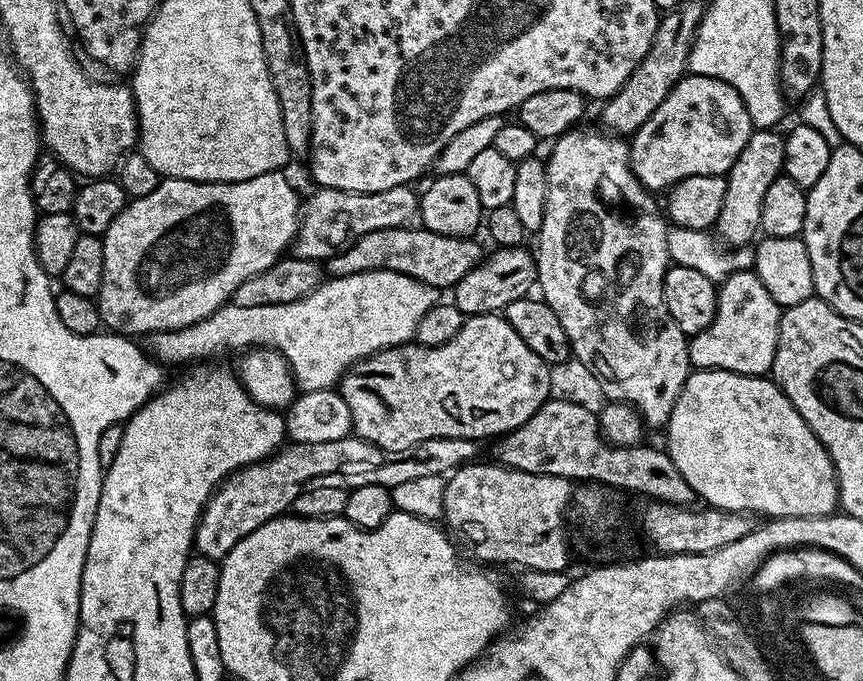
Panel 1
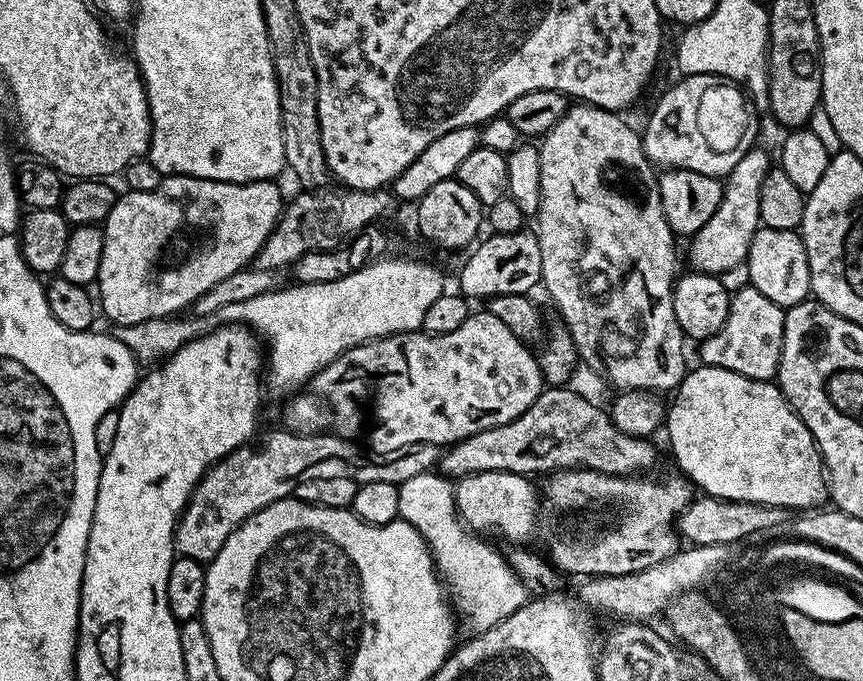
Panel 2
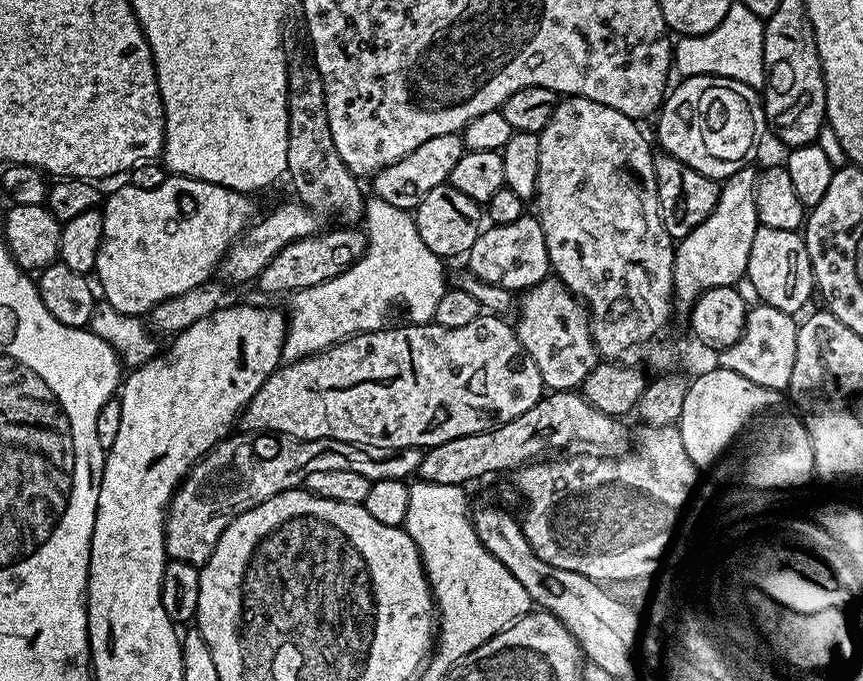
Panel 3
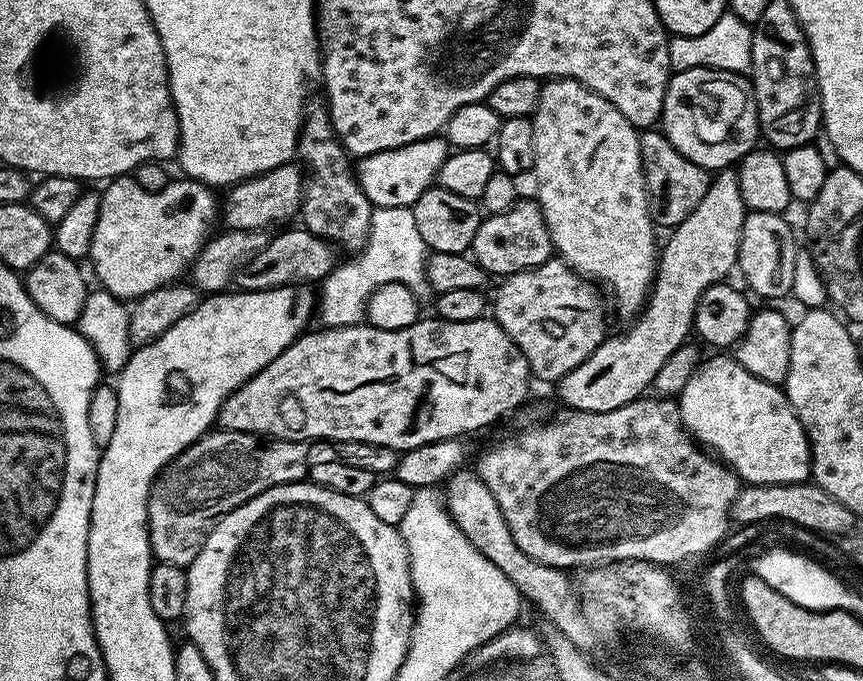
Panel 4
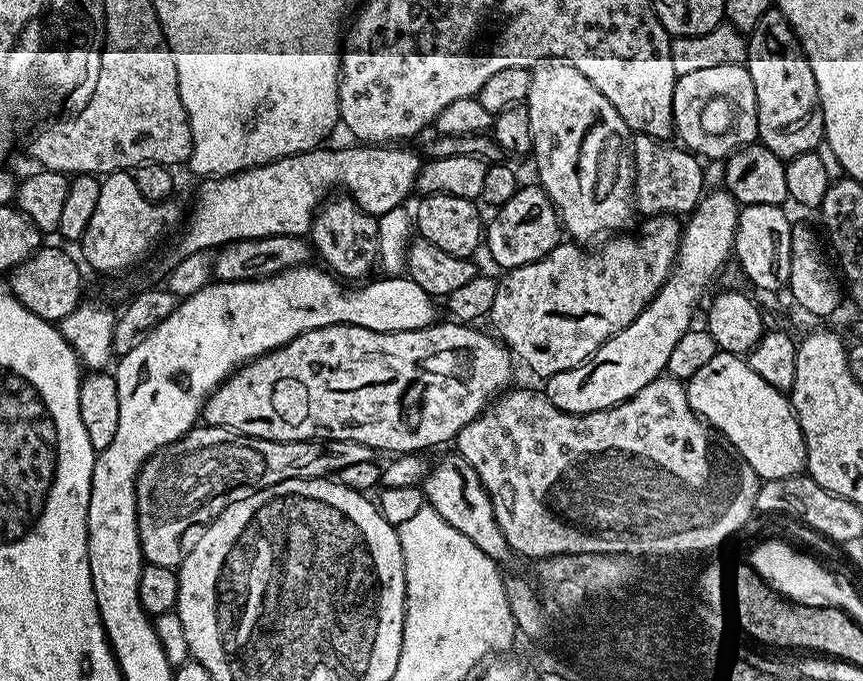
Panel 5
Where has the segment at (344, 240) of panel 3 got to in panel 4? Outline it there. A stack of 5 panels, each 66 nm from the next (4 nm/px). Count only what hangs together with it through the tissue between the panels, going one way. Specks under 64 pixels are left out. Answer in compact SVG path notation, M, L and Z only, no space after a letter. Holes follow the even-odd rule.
M288 226L277 231L280 233L277 236L273 235L269 239L268 245L260 253L254 254L236 272L235 283L243 291L257 292L258 290L270 290L271 288L285 288L291 284L312 286L317 282L323 282L331 274L333 268L338 264L337 249L327 240L310 234L307 228L303 226L292 227Z

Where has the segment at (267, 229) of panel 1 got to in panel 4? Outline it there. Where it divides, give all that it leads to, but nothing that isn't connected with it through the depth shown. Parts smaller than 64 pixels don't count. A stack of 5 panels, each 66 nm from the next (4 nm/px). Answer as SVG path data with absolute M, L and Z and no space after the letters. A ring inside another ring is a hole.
M127 175L113 179L105 187L109 188L100 192L98 222L94 225L94 238L87 259L92 260L92 268L100 279L99 287L123 302L134 302L152 290L177 283L210 239L212 223L218 220L218 196L216 200L212 193L215 191L198 180L179 179L173 179L162 190L151 192L142 190L136 179Z

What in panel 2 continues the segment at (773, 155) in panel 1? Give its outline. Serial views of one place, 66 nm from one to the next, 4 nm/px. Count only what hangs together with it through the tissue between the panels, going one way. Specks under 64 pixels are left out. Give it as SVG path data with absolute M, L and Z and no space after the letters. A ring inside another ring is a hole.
M754 146L742 158L738 158L738 166L730 170L723 181L724 193L722 202L718 202L718 210L702 230L691 237L688 248L688 260L693 269L709 274L727 274L731 268L745 263L750 250L750 242L756 229L761 227L758 210L758 194L762 188L762 178L766 178L770 161L760 146Z

